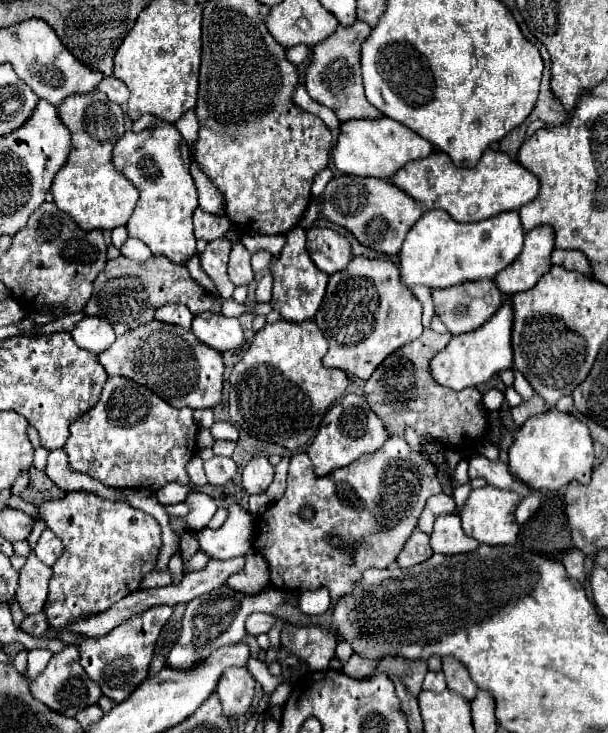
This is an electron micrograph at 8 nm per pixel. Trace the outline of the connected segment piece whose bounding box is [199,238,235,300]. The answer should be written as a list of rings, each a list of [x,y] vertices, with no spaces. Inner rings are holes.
[[[217,238],[217,240],[211,240],[207,248],[199,254],[203,272],[217,284],[223,300],[233,298],[233,290],[235,290],[235,286],[227,276],[229,252],[231,252],[231,242],[227,238]]]

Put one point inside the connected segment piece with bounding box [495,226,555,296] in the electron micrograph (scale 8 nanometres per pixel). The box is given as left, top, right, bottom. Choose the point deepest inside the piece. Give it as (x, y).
(534, 261)

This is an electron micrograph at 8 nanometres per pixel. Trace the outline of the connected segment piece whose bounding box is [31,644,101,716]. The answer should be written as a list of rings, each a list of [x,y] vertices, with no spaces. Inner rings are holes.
[[[71,644],[63,652],[55,654],[51,658],[51,662],[47,664],[47,668],[35,680],[31,680],[31,694],[35,696],[35,700],[43,702],[47,708],[61,712],[63,716],[75,716],[79,710],[83,710],[91,704],[97,704],[101,690],[81,668],[79,650],[75,644]]]

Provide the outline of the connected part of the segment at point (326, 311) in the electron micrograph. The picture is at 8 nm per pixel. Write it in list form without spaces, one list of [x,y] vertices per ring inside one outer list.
[[[353,256],[343,272],[329,276],[327,296],[315,322],[329,342],[323,364],[361,380],[369,380],[389,354],[423,332],[421,302],[401,284],[399,268],[391,260],[369,260],[365,256]]]

